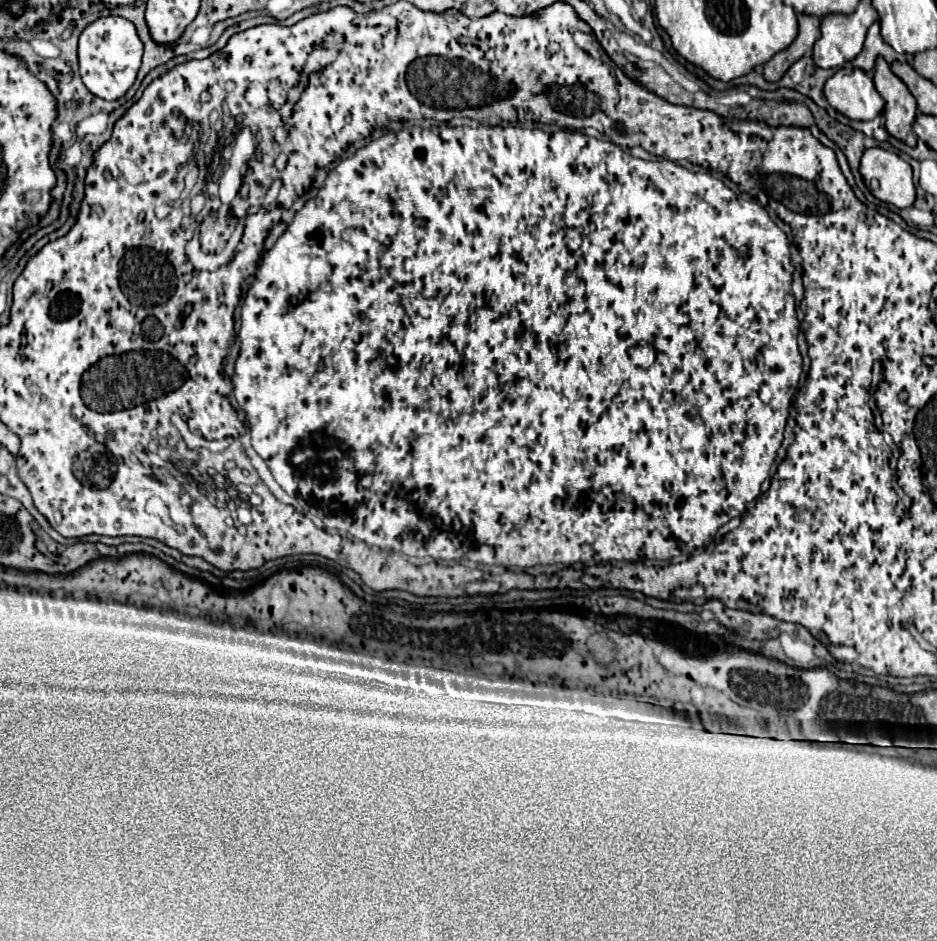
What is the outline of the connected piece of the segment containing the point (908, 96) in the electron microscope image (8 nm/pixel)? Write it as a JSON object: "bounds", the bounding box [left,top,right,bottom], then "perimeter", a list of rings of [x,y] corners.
{"bounds":[874,59,916,145],"perimeter":[[[876,59],[874,67],[874,85],[876,91],[884,97],[884,119],[886,129],[892,137],[904,141],[906,145],[916,145],[916,135],[912,131],[912,121],[916,117],[916,99],[908,87],[892,73],[890,65],[884,59]]]}

